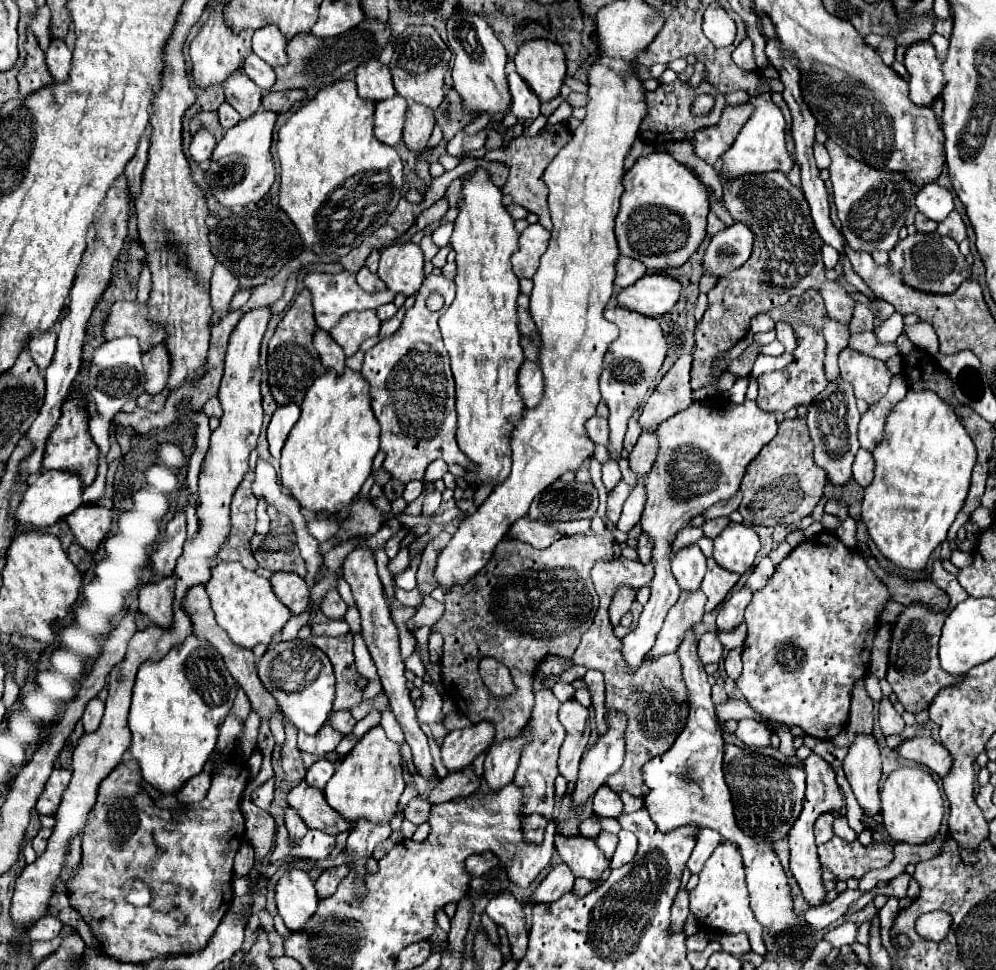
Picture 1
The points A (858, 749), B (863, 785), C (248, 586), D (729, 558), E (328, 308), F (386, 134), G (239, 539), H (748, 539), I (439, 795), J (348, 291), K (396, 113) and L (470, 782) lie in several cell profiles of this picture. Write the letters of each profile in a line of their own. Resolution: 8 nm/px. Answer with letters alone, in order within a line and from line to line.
A B
C
D H
E J
F K
G
I L

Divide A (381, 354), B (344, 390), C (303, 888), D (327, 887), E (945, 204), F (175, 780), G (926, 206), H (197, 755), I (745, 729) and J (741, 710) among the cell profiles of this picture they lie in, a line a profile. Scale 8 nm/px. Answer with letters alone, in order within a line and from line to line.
A
B
C
D
E G
F H
I
J

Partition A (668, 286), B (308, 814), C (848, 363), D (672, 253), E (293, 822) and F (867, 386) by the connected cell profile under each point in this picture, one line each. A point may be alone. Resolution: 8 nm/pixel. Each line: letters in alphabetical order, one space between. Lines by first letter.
A
B
C F
D
E

